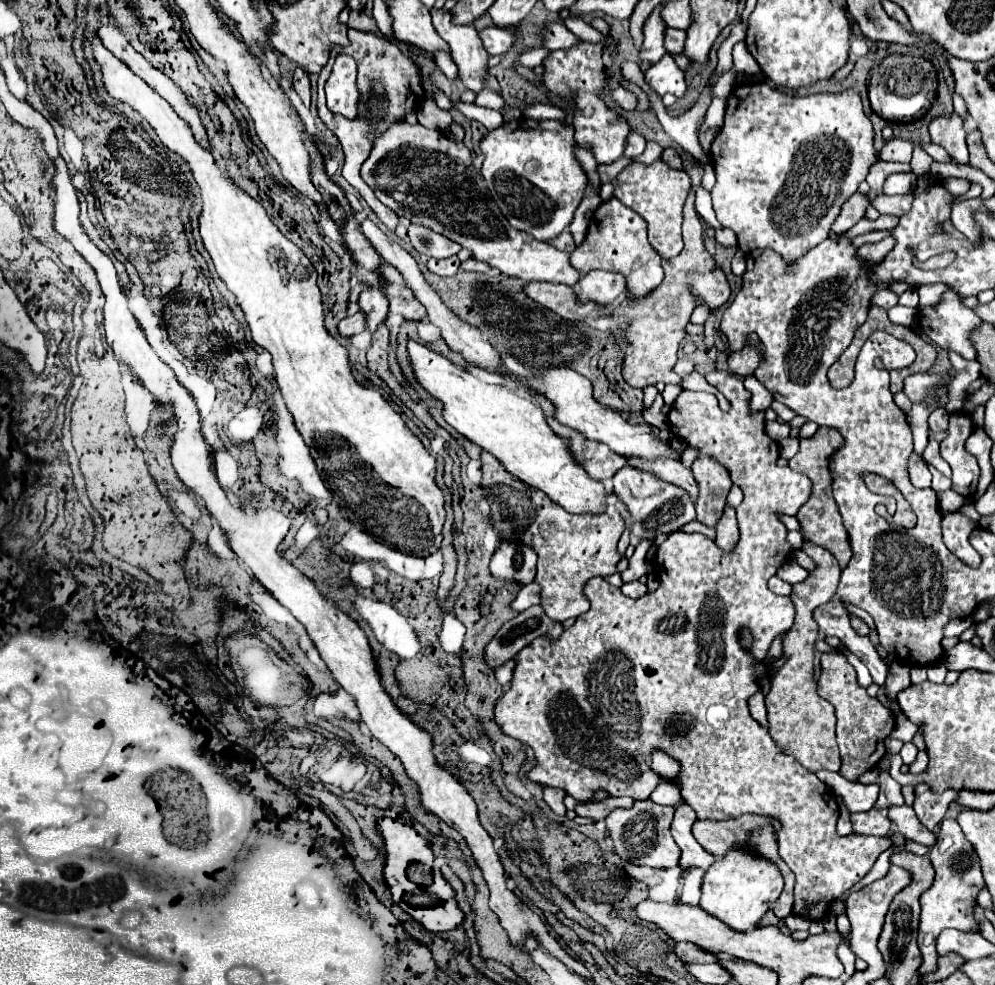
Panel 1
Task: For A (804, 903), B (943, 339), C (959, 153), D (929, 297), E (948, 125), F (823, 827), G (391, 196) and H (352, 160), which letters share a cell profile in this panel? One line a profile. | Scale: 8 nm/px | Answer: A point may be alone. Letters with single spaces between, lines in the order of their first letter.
A F
B
C E
D
G
H

